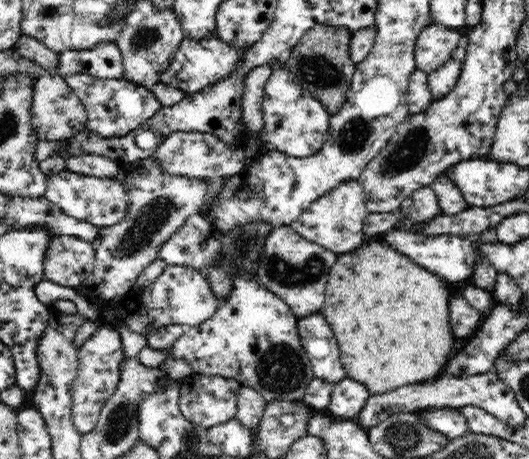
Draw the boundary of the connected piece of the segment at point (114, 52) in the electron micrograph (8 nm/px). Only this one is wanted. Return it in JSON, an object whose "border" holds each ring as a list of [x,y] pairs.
{"border":[[[103,41],[85,50],[64,50],[57,56],[59,66],[50,74],[67,77],[85,73],[95,78],[124,79],[122,54],[115,41]]]}

